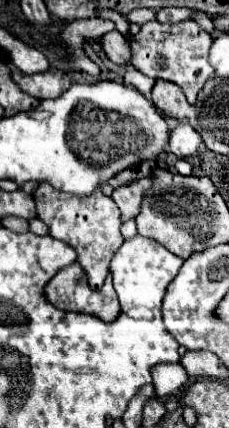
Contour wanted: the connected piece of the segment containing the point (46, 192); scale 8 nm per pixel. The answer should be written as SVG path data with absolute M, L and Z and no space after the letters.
M39 185L33 199L37 205L37 217L49 227L49 233L55 233L53 237L65 241L77 251L77 263L81 263L81 267L87 271L89 285L93 289L101 289L109 263L123 243L119 233L121 217L113 199L105 197L101 191L91 197L71 197L71 193L59 193L51 189L51 185Z

